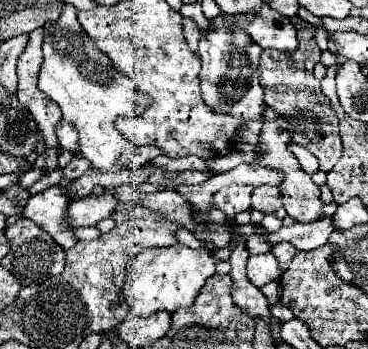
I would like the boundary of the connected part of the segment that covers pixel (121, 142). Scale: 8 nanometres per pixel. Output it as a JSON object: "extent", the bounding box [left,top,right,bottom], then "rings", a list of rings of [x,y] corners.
{"extent":[38,27,150,171],"rings":[[[44,27],[44,63],[38,75],[38,89],[44,91],[62,109],[62,117],[80,133],[80,153],[100,171],[118,171],[120,155],[136,155],[138,149],[114,127],[118,117],[136,119],[150,101],[136,89],[136,83],[120,73],[110,57],[102,53],[94,41],[80,31],[60,31]]]}

